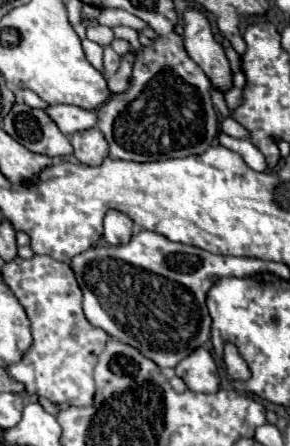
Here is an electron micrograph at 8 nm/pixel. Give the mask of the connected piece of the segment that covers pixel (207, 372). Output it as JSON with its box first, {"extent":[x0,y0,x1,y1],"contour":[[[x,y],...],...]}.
{"extent":[175,348,219,392],"contour":[[[205,348],[193,350],[175,366],[175,374],[193,392],[215,392],[219,388],[219,372]]]}

